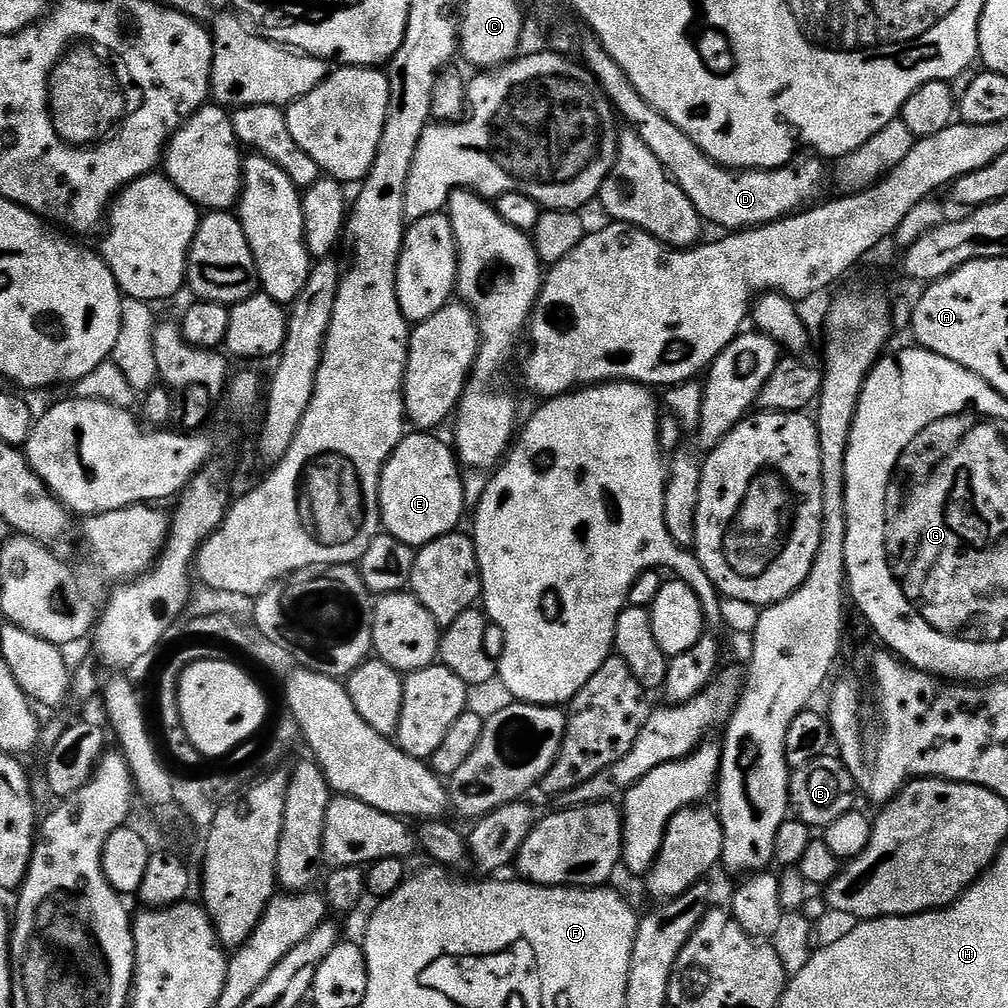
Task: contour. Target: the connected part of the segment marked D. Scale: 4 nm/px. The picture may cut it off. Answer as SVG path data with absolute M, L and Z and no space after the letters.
M591 30L585 31L585 33L585 36L581 35L578 40L578 53L580 52L581 56L579 59L588 69L590 75L599 82L600 88L608 96L608 101L618 113L619 119L623 123L625 120L628 123L625 125L631 131L636 132L638 138L642 138L642 142L646 142L646 146L650 146L654 158L658 158L658 162L662 162L662 166L668 171L672 181L678 186L682 186L682 194L686 194L686 198L690 198L690 202L694 202L694 210L698 210L701 221L708 223L709 220L710 223L724 228L720 230L759 228L761 224L772 224L775 220L791 216L817 199L815 196L819 194L820 187L824 184L825 161L823 159L803 160L800 158L783 168L767 170L733 170L722 164L715 164L681 128L674 126L674 122L670 122L658 110L654 110L654 106L650 106L642 98L642 94L638 94L638 90L634 90L634 86L630 82L630 78L626 78L622 66L618 66L618 62L614 62L614 58L610 58L610 54L601 46L596 33Z

